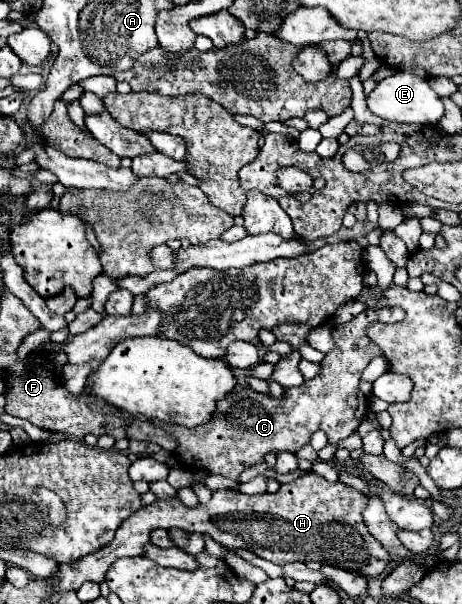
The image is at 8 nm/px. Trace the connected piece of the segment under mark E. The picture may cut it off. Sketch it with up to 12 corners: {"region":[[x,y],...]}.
{"region":[[396,72],[370,92],[374,116],[436,124],[444,106],[428,82]]}

